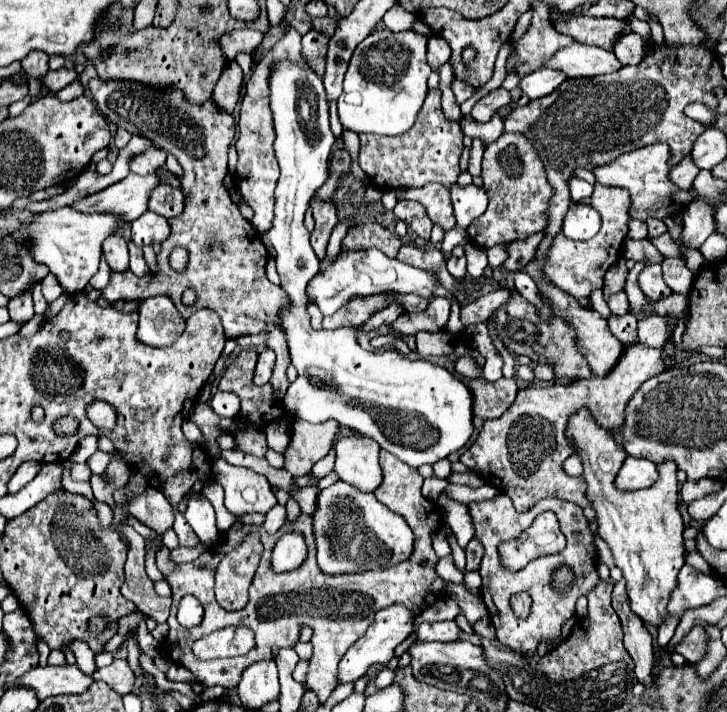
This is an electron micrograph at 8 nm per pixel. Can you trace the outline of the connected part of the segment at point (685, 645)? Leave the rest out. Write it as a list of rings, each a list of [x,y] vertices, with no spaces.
[[[693,627],[685,639],[675,645],[675,647],[669,647],[667,645],[667,651],[669,653],[681,653],[689,663],[697,663],[699,657],[705,655],[705,649],[707,649],[707,635],[705,635],[705,627]]]

